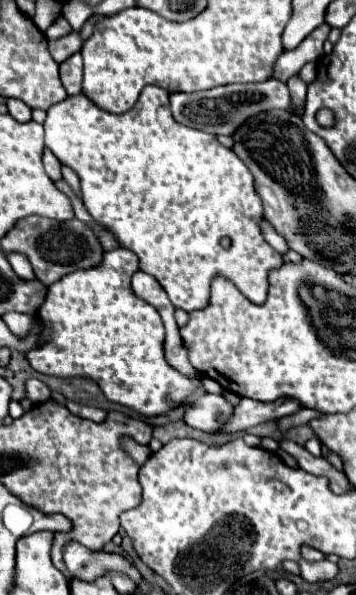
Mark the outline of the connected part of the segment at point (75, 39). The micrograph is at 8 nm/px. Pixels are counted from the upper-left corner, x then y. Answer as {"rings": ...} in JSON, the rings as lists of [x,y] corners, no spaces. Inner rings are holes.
{"rings":[[[72,30],[68,36],[62,36],[58,40],[48,40],[48,50],[58,64],[70,58],[72,54],[80,52],[80,48],[82,48],[82,36],[76,30]]]}

